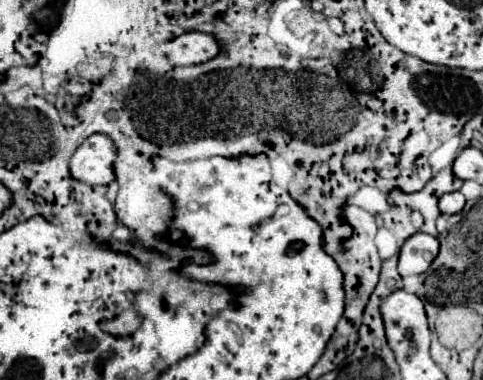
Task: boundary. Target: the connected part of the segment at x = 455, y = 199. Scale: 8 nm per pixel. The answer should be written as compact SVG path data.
M452 191L452 193L446 193L444 197L440 197L440 211L446 215L454 215L454 213L462 211L464 203L466 203L466 197L460 191Z

